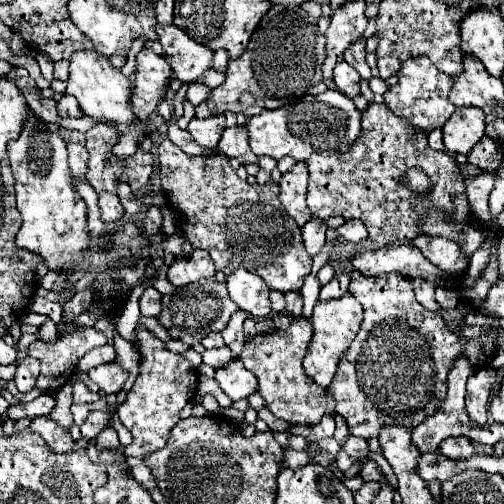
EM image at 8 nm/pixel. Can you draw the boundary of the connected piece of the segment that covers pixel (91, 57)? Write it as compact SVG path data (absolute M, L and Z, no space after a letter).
M79 50L75 52L75 56L69 58L71 66L69 66L69 80L67 80L67 94L75 96L79 100L79 106L83 110L85 116L91 116L91 118L107 118L115 124L117 130L121 130L121 140L119 144L113 146L113 152L115 156L119 158L127 158L135 152L135 148L139 146L139 142L145 138L135 126L133 126L133 120L135 120L135 114L129 106L129 98L131 98L131 82L129 78L125 78L121 74L119 68L115 68L107 56L95 52L95 50Z

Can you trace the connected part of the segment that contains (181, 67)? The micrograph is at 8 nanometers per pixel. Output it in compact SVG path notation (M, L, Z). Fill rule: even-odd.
M155 24L155 32L159 34L159 42L161 42L161 46L165 50L165 58L169 60L169 66L171 66L167 90L169 90L169 82L173 82L173 80L179 80L181 84L193 82L209 68L213 50L191 40L175 24Z

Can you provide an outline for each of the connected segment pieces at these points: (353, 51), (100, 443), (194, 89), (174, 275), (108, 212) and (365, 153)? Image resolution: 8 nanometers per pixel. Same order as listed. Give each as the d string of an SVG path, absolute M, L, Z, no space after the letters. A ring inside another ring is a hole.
M365 38L355 40L353 48L347 48L347 54L343 54L343 60L347 64L351 64L359 72L359 76L363 80L371 80L371 70L369 70L367 62L365 62Z
M109 426L105 428L97 438L95 438L95 446L97 450L115 450L119 446L119 438L117 438L117 432Z
M189 84L187 102L191 102L193 106L199 106L209 96L209 92L211 92L211 88L205 84Z
M193 248L187 254L191 254L191 256L189 258L177 256L177 260L169 266L167 280L173 286L183 286L183 284L189 284L189 282L197 282L201 278L215 276L213 260L203 248Z
M111 192L99 194L99 206L101 206L101 220L103 222L119 222L125 214L119 198L113 196Z
M369 104L361 114L361 126L359 138L347 152L335 152L331 156L315 154L307 160L307 206L315 218L359 218L377 246L393 242L409 244L415 236L419 236L417 222L423 220L425 212L431 208L441 208L459 222L467 218L469 202L457 162L447 152L429 148L425 132L415 132L405 118L391 116L391 110L387 110L385 104ZM413 166L423 168L425 174L431 176L431 194L415 196L401 184L401 176Z

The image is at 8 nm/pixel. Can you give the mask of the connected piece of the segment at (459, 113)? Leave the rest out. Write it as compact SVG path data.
M457 108L443 126L445 148L453 154L469 154L485 134L485 116L479 108Z

